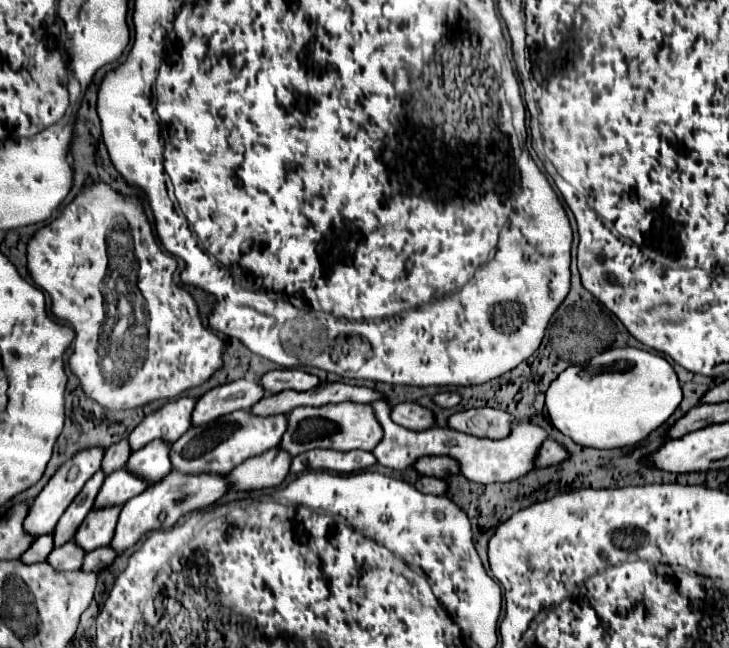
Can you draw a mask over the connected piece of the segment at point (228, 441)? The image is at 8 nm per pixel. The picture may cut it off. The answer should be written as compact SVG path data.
M237 410L229 416L217 418L201 428L189 428L177 442L171 444L169 460L173 470L183 474L227 474L237 464L245 462L251 456L267 452L277 446L281 440L281 432L285 432L285 414L279 416L253 416L249 410Z

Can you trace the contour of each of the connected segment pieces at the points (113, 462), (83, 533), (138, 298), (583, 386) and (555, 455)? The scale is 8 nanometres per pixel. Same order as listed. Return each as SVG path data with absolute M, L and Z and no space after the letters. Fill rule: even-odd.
M127 440L123 442L117 442L113 444L111 448L105 450L105 456L103 456L103 462L101 462L101 470L105 472L105 476L121 470L125 466L125 460L129 458L129 446L127 446Z
M101 508L101 510L91 510L91 514L83 520L83 524L77 528L73 542L83 550L91 552L101 546L107 546L109 540L113 538L113 528L117 524L121 508Z
M93 182L85 188L81 188L77 198L61 210L61 216L57 216L57 220L53 220L51 224L37 230L31 236L31 240L27 242L27 270L33 278L33 282L41 290L49 292L51 312L59 320L65 320L73 326L73 330L75 330L75 348L73 348L73 354L69 356L69 368L77 376L83 394L87 398L99 402L99 406L103 406L107 410L129 410L129 408L139 408L139 406L151 404L151 402L161 400L161 398L175 398L175 396L187 392L189 388L201 386L217 370L223 368L223 354L225 354L225 344L227 342L221 340L217 334L213 334L209 328L203 326L203 320L199 318L197 300L193 298L193 294L187 288L183 288L181 284L173 282L173 276L175 276L175 270L177 270L177 260L173 256L169 256L165 250L159 248L159 244L153 236L153 228L151 228L151 224L145 216L143 200L137 194L125 196L125 194L113 190L109 184L101 184L101 182Z
M613 348L601 352L587 364L587 374L595 374L591 382L581 378L581 366L569 366L551 382L547 390L547 412L553 426L569 436L573 442L589 448L623 448L633 446L639 440L647 438L655 428L659 428L679 406L683 394L671 364L659 356L639 348Z
M545 438L545 442L541 444L541 448L535 456L535 468L545 468L551 464L557 464L563 458L567 458L565 448L561 444L557 444L553 438Z

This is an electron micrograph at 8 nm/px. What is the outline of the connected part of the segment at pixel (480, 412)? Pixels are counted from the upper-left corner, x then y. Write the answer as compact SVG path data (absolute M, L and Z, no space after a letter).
M471 408L449 416L447 426L477 438L505 438L511 430L511 416L497 408Z

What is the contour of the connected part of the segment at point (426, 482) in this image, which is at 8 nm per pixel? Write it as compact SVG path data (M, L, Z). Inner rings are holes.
M421 476L417 482L415 482L415 488L419 492L425 492L425 494L445 494L445 482L439 480L439 478L429 478L429 476Z

